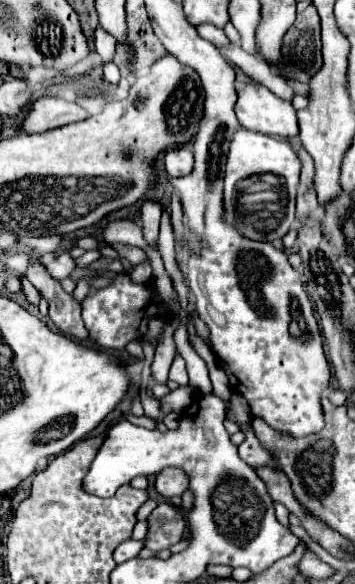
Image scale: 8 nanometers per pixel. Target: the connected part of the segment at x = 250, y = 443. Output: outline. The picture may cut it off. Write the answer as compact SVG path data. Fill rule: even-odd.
M244 422L240 424L240 430L244 432L246 440L238 446L238 452L240 452L240 458L252 466L252 468L260 468L260 466L276 466L274 458L260 446L258 438L254 436L254 430L252 430L252 424L250 422Z

